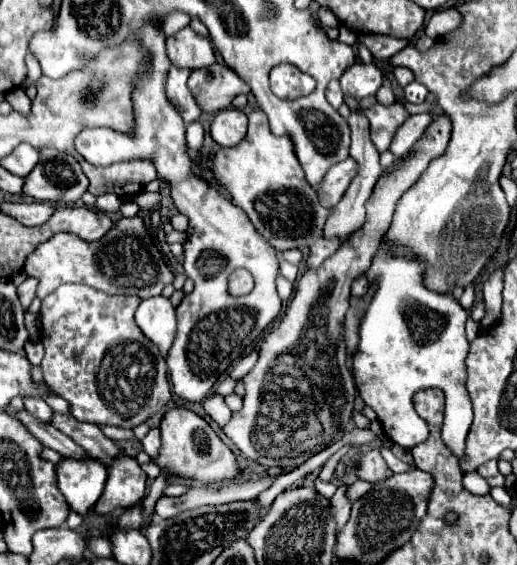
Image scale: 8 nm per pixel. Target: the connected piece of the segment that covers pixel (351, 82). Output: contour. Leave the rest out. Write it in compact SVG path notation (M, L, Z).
M356 60L340 78L342 92L354 98L364 98L364 96L374 96L378 88L382 86L384 74L376 64L362 64Z

